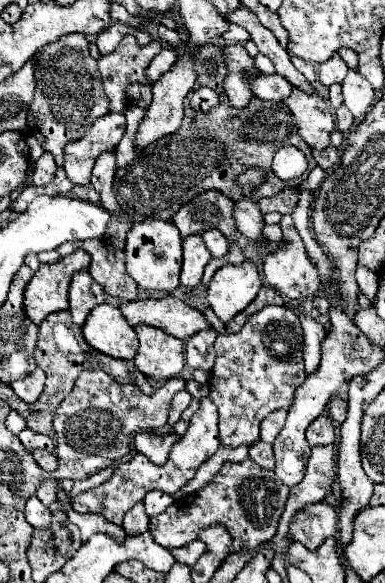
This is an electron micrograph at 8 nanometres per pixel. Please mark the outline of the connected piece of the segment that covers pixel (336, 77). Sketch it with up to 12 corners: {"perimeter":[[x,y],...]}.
{"perimeter":[[339,54],[319,66],[323,86],[341,84],[349,66]]}

